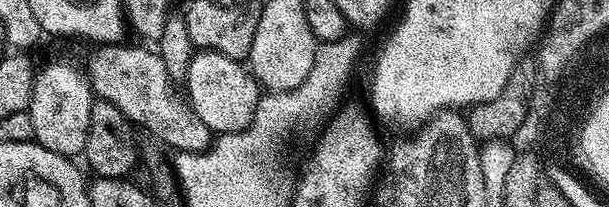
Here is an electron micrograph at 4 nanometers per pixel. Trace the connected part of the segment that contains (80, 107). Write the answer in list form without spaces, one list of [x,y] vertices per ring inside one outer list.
[[[54,60],[43,68],[41,65],[34,73],[28,109],[36,143],[61,156],[81,157],[86,151],[95,99],[94,87],[90,85],[90,77],[83,69],[81,72],[76,65],[65,64],[62,60]]]

